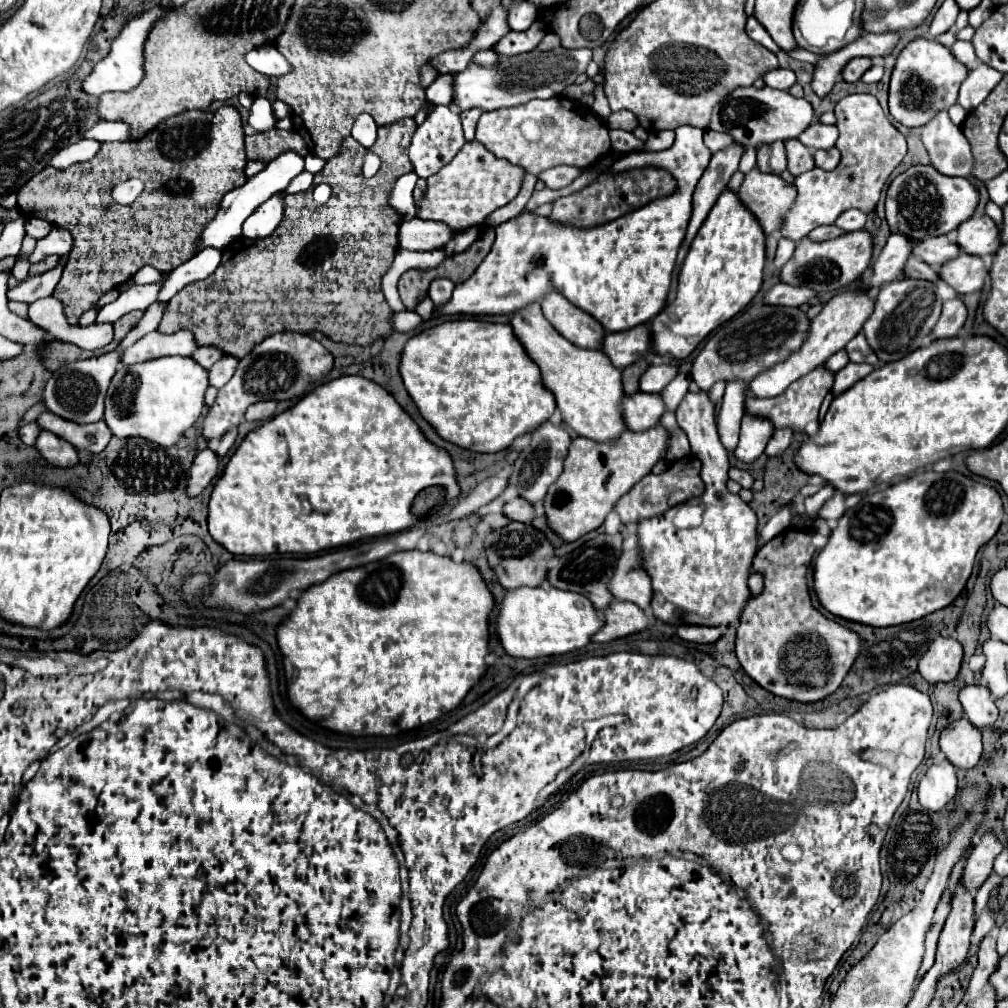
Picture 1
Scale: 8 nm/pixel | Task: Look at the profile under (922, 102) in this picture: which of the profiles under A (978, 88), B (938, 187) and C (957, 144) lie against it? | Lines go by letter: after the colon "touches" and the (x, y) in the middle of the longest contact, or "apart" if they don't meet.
A: touches (960, 86)
B: apart
C: touches (933, 114)

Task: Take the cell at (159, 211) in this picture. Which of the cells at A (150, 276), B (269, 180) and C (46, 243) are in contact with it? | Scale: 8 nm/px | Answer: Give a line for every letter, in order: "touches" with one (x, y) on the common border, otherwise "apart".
A: touches (144, 266)
B: touches (215, 213)
C: touches (67, 232)

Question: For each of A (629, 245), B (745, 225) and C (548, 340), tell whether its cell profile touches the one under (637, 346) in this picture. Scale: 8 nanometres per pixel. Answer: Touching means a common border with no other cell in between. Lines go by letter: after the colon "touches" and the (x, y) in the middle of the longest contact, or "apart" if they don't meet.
A: touches (627, 329)
B: touches (650, 337)
C: touches (610, 360)

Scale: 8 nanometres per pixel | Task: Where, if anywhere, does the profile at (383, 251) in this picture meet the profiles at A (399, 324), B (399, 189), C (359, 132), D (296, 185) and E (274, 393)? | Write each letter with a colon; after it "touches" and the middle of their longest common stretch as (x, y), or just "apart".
A: touches (390, 322)
B: touches (390, 192)
C: touches (363, 145)
D: touches (303, 191)
E: touches (270, 335)

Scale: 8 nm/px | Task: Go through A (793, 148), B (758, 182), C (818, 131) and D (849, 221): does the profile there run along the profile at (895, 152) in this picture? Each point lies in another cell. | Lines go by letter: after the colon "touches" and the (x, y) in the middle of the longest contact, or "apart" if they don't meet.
A: touches (805, 171)
B: touches (788, 208)
C: touches (838, 134)
D: touches (849, 209)

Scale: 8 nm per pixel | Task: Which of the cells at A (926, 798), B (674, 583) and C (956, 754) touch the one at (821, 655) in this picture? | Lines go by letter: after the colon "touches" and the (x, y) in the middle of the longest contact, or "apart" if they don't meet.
A: apart
B: touches (754, 557)
C: apart

